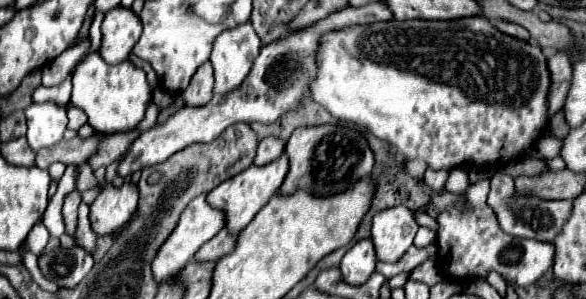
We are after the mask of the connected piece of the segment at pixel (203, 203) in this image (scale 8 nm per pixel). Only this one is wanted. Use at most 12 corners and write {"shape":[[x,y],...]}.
{"shape":[[206,195],[182,211],[158,251],[156,281],[176,273],[226,225]]}

